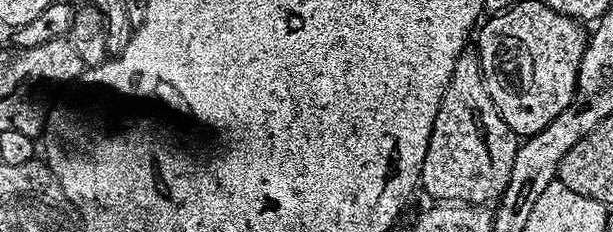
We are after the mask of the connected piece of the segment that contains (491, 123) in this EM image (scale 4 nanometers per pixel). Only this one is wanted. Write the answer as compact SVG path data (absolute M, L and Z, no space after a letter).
M461 52L454 62L454 74L450 74L444 87L442 102L434 118L426 158L420 171L419 187L425 188L436 202L495 202L506 190L506 182L510 182L517 147L516 133L506 126L484 85L479 52Z

